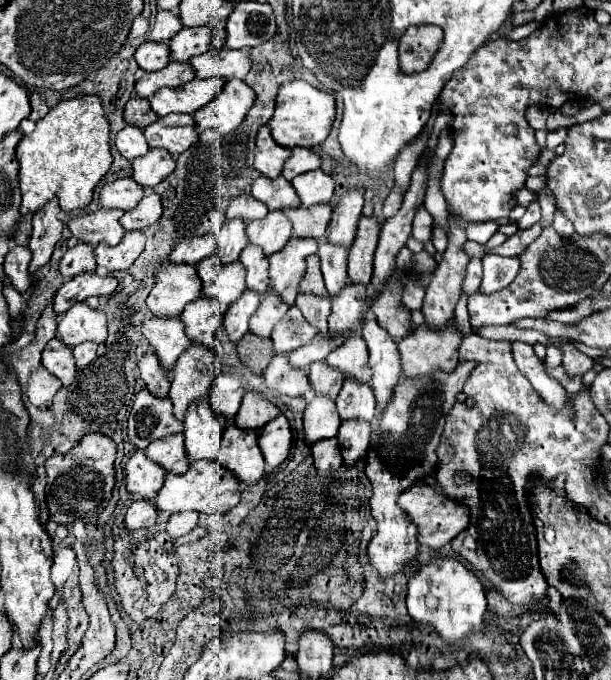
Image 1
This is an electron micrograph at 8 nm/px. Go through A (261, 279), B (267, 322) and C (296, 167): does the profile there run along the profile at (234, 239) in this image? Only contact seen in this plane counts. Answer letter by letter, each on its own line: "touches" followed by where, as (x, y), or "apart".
A: touches (242, 250)
B: apart
C: apart

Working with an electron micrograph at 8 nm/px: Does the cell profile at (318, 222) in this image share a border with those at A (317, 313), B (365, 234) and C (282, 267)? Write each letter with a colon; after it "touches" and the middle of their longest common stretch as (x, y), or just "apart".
A: apart
B: apart
C: touches (306, 236)

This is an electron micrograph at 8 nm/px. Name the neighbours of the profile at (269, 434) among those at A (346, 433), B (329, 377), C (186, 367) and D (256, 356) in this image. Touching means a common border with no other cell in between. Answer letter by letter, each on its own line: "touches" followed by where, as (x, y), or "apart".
A: apart
B: apart
C: apart
D: apart

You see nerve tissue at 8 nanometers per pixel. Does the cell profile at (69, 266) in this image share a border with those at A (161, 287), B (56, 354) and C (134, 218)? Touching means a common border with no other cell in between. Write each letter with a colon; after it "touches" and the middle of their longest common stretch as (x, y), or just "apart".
A: apart
B: apart
C: apart

